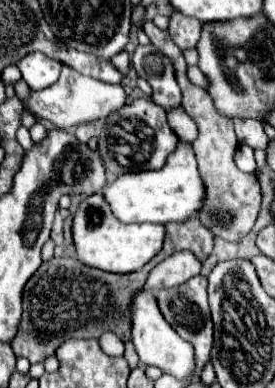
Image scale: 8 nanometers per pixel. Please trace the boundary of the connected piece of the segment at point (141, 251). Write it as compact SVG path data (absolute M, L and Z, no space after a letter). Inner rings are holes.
M95 193L79 203L73 221L73 241L77 259L89 267L97 267L109 273L131 273L141 269L151 257L155 257L165 239L165 227L155 223L121 223L109 209L105 197Z

